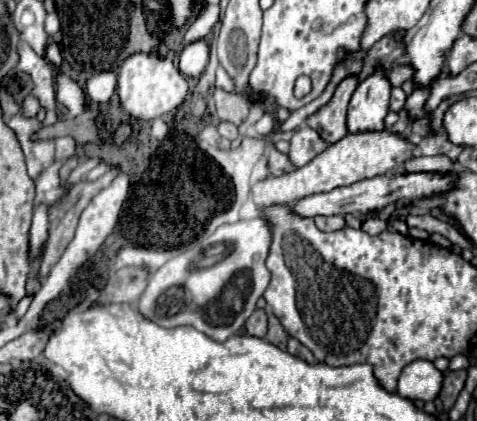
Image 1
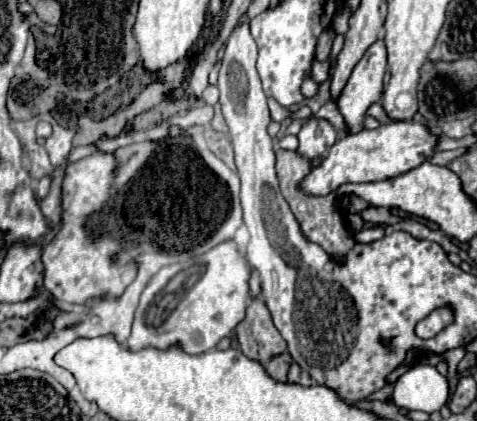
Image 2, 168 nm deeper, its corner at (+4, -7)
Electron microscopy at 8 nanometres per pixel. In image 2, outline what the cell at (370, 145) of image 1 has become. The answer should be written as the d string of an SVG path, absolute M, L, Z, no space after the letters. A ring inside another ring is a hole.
M392 122L382 124L376 130L356 132L356 136L340 138L322 158L322 162L310 170L310 174L300 182L300 190L306 196L326 196L336 192L342 184L360 184L360 182L380 182L386 178L396 178L434 154L436 138L420 122Z

